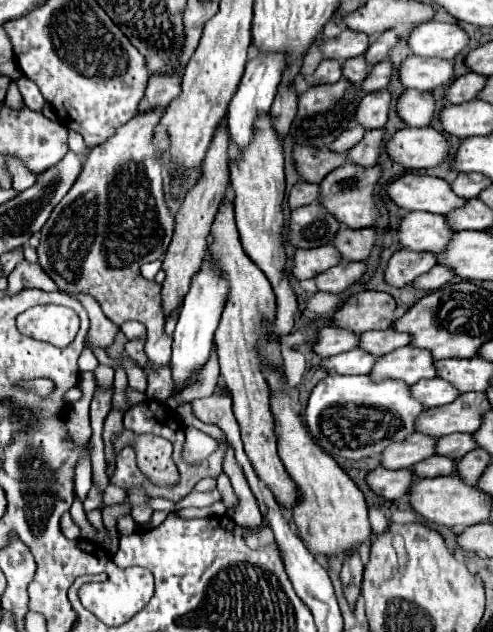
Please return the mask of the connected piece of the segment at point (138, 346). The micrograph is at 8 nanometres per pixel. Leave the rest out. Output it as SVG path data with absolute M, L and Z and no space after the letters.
M144 339L140 341L128 341L124 345L124 353L138 365L138 367L144 367L148 363L148 357L144 353Z

